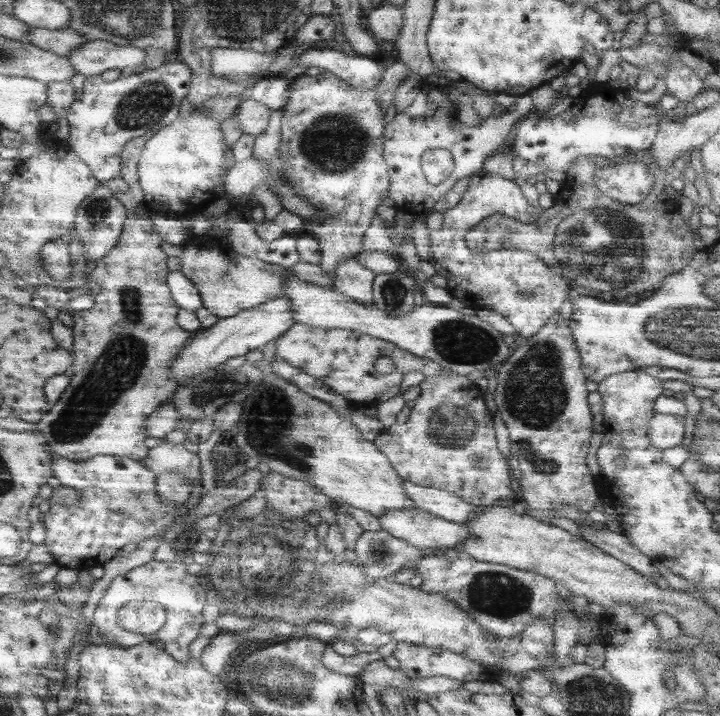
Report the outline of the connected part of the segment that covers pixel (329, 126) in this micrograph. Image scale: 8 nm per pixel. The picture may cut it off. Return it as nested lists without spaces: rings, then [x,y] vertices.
[[[322,72],[318,78],[305,78],[300,77],[295,81],[292,81],[292,96],[290,97],[290,102],[285,106],[282,111],[286,118],[283,120],[283,143],[281,146],[282,158],[287,164],[287,173],[289,174],[289,179],[294,186],[297,194],[302,198],[309,200],[313,205],[319,208],[321,214],[314,219],[306,219],[309,225],[307,233],[311,236],[316,237],[321,244],[323,249],[323,262],[322,266],[324,270],[328,271],[328,274],[332,275],[335,279],[337,277],[337,270],[340,263],[345,260],[350,260],[359,255],[364,248],[364,236],[366,236],[366,230],[372,226],[372,220],[378,215],[378,206],[382,204],[384,196],[390,197],[391,190],[391,175],[389,173],[389,166],[386,159],[386,140],[387,136],[384,136],[384,126],[386,126],[386,114],[378,102],[378,96],[374,92],[368,92],[370,89],[360,89],[356,86],[348,84],[348,82],[339,78],[332,78],[332,74]]]

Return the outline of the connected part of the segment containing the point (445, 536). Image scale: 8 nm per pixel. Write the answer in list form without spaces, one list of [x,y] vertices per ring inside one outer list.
[[[420,508],[387,512],[379,519],[384,531],[422,550],[460,547],[470,538],[470,531],[464,524],[444,520]]]

